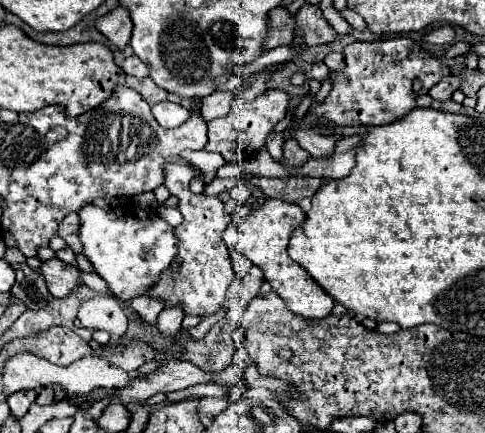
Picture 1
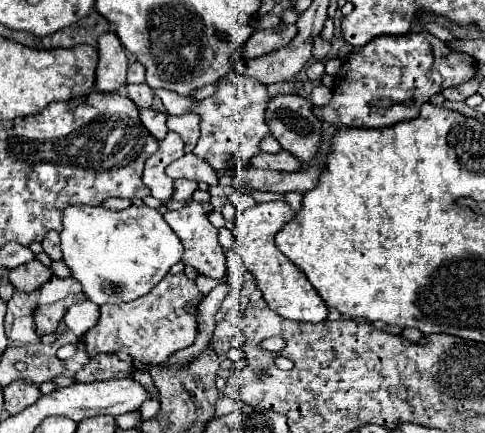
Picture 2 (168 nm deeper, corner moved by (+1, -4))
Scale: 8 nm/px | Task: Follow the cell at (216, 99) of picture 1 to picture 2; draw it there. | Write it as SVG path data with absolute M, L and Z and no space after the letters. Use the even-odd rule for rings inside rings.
M196 113L168 117L168 129L176 131L184 141L184 151L190 153L200 137L200 117Z

